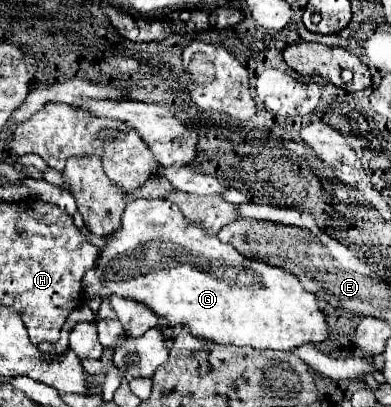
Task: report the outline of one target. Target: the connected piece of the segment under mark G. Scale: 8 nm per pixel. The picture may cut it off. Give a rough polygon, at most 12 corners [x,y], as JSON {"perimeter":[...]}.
{"perimeter":[[164,199],[86,271],[198,339],[294,349],[328,325],[296,275]]}

